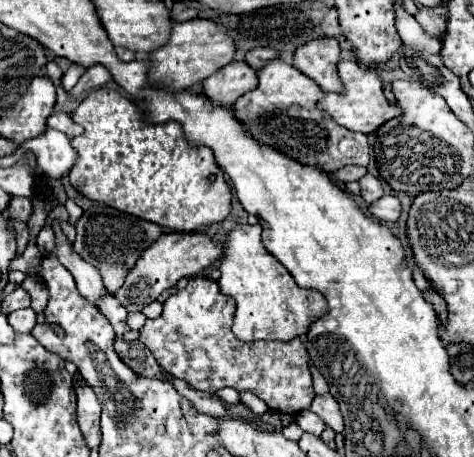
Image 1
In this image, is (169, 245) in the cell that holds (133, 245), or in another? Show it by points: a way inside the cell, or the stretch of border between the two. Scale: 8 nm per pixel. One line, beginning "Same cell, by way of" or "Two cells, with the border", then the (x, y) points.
Two cells, with the border (113, 294), (117, 289), (121, 288), (128, 272), (133, 269), (143, 251), (153, 243), (156, 243), (157, 239), (162, 238), (165, 231)

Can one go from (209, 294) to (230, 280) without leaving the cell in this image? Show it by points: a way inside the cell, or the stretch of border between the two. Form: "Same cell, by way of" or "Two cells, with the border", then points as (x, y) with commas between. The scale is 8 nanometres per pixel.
Two cells, with the border (218, 282), (219, 291), (235, 300), (236, 313), (232, 330), (237, 339), (246, 342), (282, 341)

